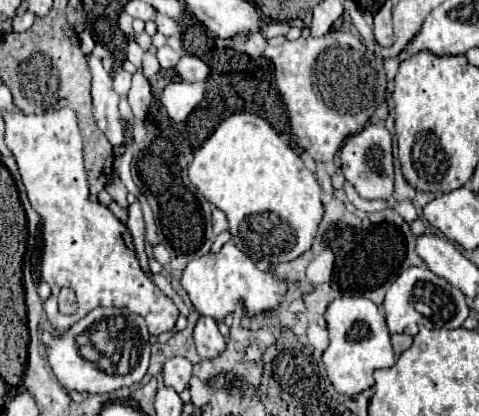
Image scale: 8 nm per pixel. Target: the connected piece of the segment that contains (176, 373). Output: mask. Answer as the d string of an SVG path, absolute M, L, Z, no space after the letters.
M172 357L164 363L164 385L174 387L178 393L188 387L192 363L186 357Z

